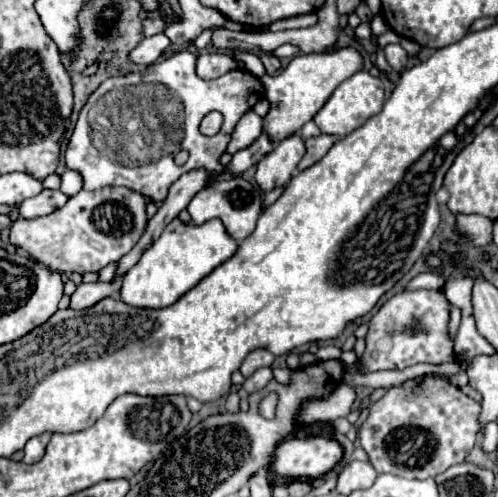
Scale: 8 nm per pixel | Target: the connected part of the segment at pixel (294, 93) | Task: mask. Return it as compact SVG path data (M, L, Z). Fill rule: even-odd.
M353 48L331 50L325 54L301 54L295 56L287 68L277 76L261 76L265 98L269 100L269 112L263 118L263 130L271 142L281 142L293 134L299 134L305 122L309 122L329 100L333 88L363 68L363 58Z

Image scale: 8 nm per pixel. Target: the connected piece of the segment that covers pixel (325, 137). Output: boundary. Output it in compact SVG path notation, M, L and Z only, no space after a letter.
M321 134L321 136L317 136L317 138L307 138L305 140L305 148L307 148L307 152L305 152L305 156L303 156L303 160L299 162L299 170L305 170L305 168L309 168L309 166L313 166L315 162L319 162L325 154L327 154L327 150L335 144L335 136L329 136L329 134Z

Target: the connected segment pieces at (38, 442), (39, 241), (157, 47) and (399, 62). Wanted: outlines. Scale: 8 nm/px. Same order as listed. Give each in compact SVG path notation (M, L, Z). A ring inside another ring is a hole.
M39 434L39 436L33 436L27 444L25 444L25 448L23 448L23 452L25 452L25 456L23 456L23 462L25 464L35 464L35 462L39 462L41 458L43 458L43 454L45 454L45 446L47 446L47 442L49 442L49 438L51 438L51 434Z
M129 188L81 190L65 206L35 220L15 220L9 242L29 258L47 264L57 272L97 272L125 256L147 228L145 196ZM105 230L105 234L101 232Z
M155 34L151 38L143 38L131 52L129 52L129 60L135 62L135 64L143 64L143 66L149 66L153 64L161 54L163 50L169 46L169 38L165 34Z
M389 44L385 46L385 56L387 56L387 62L389 66L395 70L395 72L403 72L405 70L405 64L407 64L407 52L399 46L399 44Z

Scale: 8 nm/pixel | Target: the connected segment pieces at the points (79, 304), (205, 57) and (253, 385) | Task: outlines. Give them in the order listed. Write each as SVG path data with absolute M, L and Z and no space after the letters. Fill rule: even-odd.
M115 278L107 284L93 282L93 284L79 284L77 290L71 296L71 308L73 310L85 310L97 304L99 300L107 296L115 296L115 292L121 288L121 278Z
M207 52L199 54L197 74L201 78L205 78L205 80L219 78L225 72L231 72L231 70L237 70L237 68L239 68L237 60L231 58L231 56L227 56L227 54L207 54Z
M259 368L255 374L251 374L251 376L245 380L243 390L249 392L249 394L251 394L251 392L257 392L257 390L263 390L271 380L273 380L271 368Z

